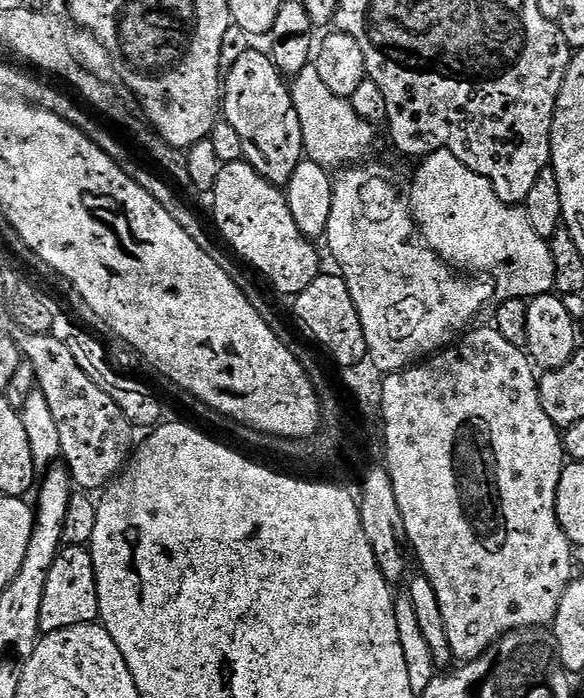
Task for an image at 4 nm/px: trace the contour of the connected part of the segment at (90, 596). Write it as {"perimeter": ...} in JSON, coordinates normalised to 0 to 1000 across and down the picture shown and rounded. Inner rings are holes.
{"perimeter":[[[144,782],[104,784],[99,799],[92,799],[92,811],[86,811],[86,822],[79,828],[79,845],[72,845],[70,907],[113,903],[120,897],[161,894],[170,885],[168,840],[156,789]]]}

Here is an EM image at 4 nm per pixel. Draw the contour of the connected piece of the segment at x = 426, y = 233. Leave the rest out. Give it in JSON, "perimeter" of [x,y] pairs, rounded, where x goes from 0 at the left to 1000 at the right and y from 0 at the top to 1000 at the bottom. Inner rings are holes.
{"perimeter":[[[771,215],[738,218],[714,235],[702,297],[735,355],[776,385],[803,384],[803,391],[844,395],[848,417],[863,427],[935,424],[950,414],[949,370],[942,370],[938,345],[921,341],[896,297],[863,292],[846,278],[846,266],[825,249],[812,249],[805,238],[791,238]]]}

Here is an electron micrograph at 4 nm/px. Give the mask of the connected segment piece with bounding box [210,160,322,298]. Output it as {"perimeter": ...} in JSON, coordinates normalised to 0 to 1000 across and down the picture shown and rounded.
{"perimeter":[[[409,229],[377,236],[373,261],[366,261],[360,277],[370,327],[384,337],[382,348],[420,380],[433,378],[483,423],[505,427],[538,398],[551,394],[543,351],[510,330],[503,307],[497,307],[491,279],[449,255],[437,234],[425,234]]]}

